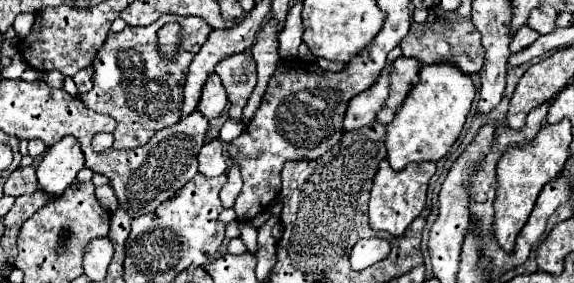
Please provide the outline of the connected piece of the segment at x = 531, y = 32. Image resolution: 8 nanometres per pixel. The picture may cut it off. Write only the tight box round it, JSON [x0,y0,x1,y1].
[511,25,539,53]

